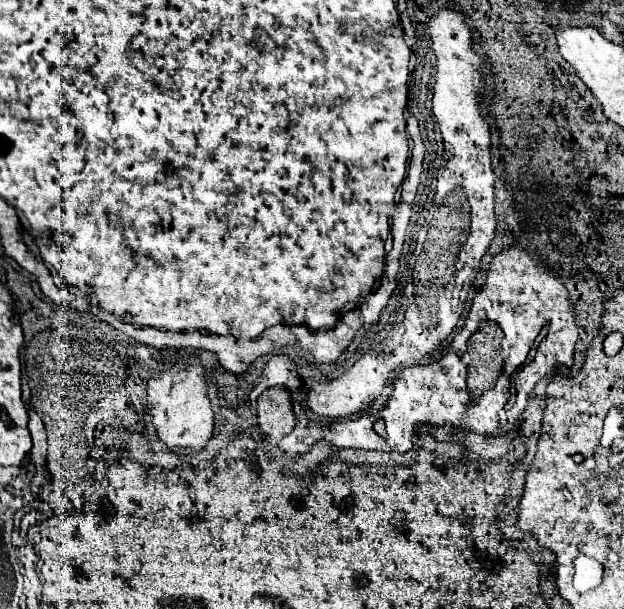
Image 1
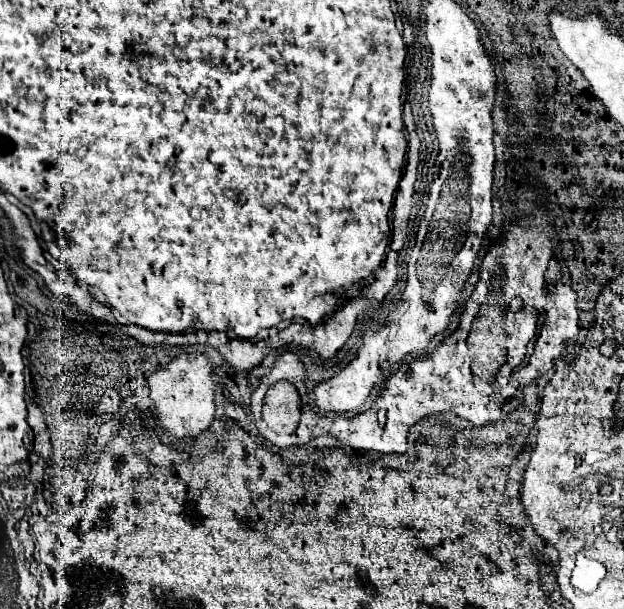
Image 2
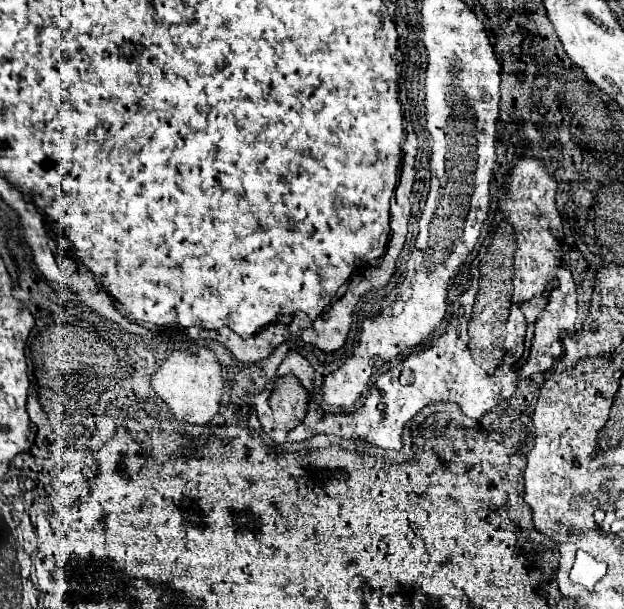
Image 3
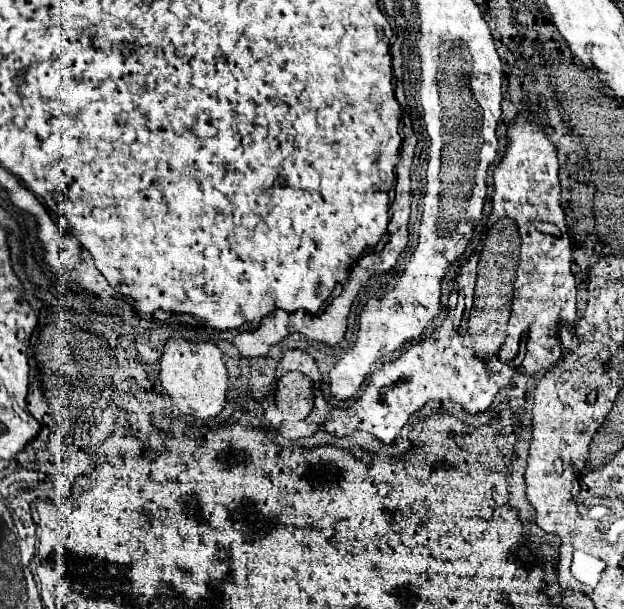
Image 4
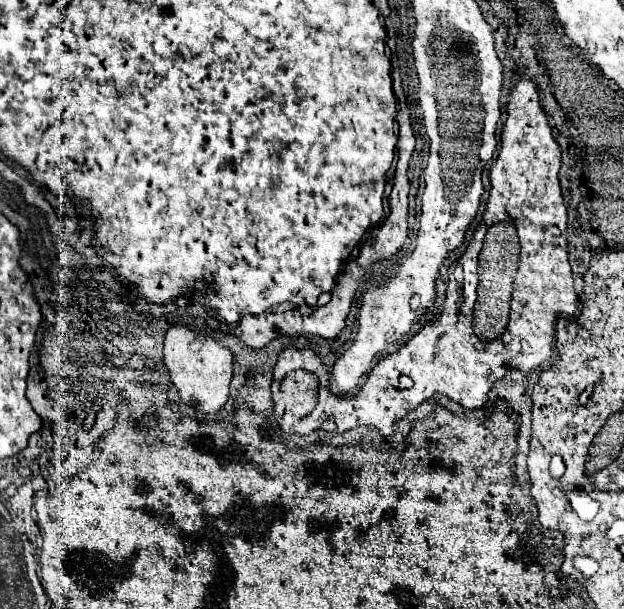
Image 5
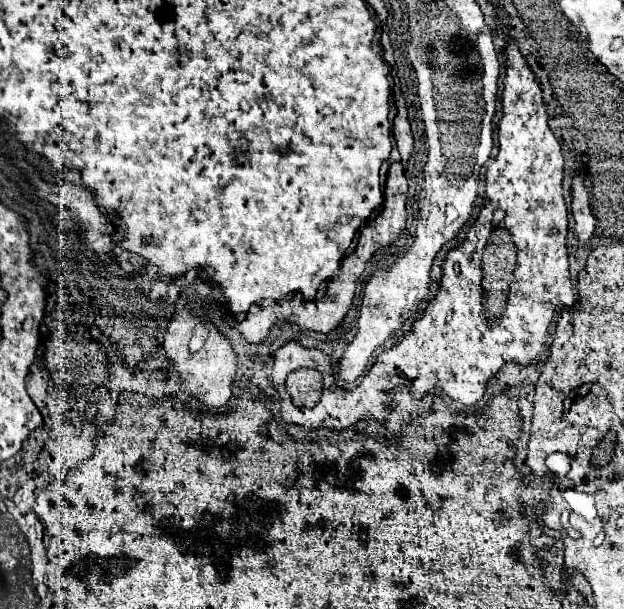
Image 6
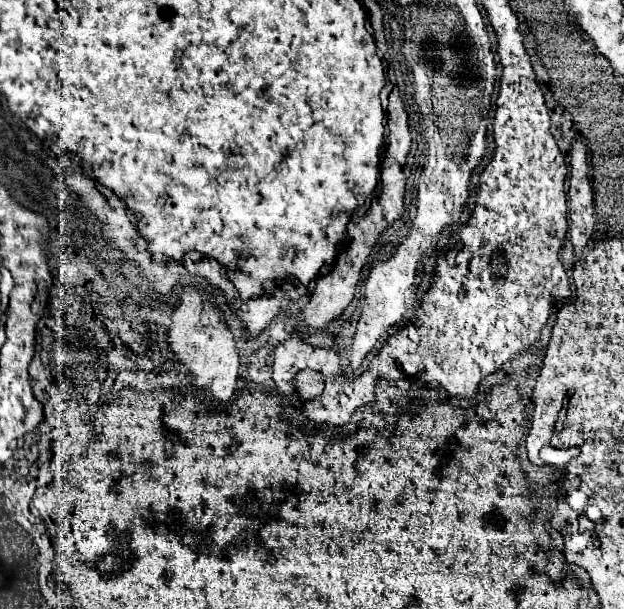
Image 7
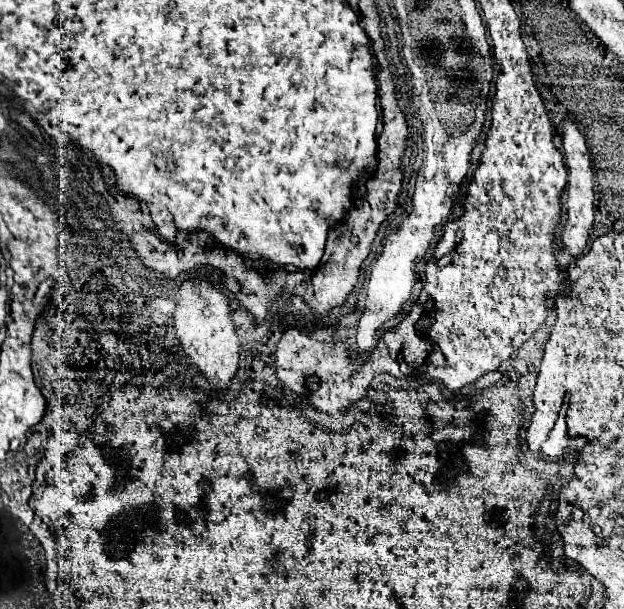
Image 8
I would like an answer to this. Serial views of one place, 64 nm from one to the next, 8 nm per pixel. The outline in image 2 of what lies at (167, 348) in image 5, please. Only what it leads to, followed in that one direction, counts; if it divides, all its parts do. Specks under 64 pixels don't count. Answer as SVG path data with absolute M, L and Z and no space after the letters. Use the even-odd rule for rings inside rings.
M178 354L164 370L148 376L148 396L154 404L152 414L160 428L178 440L196 440L214 420L214 380L212 366L204 354Z

